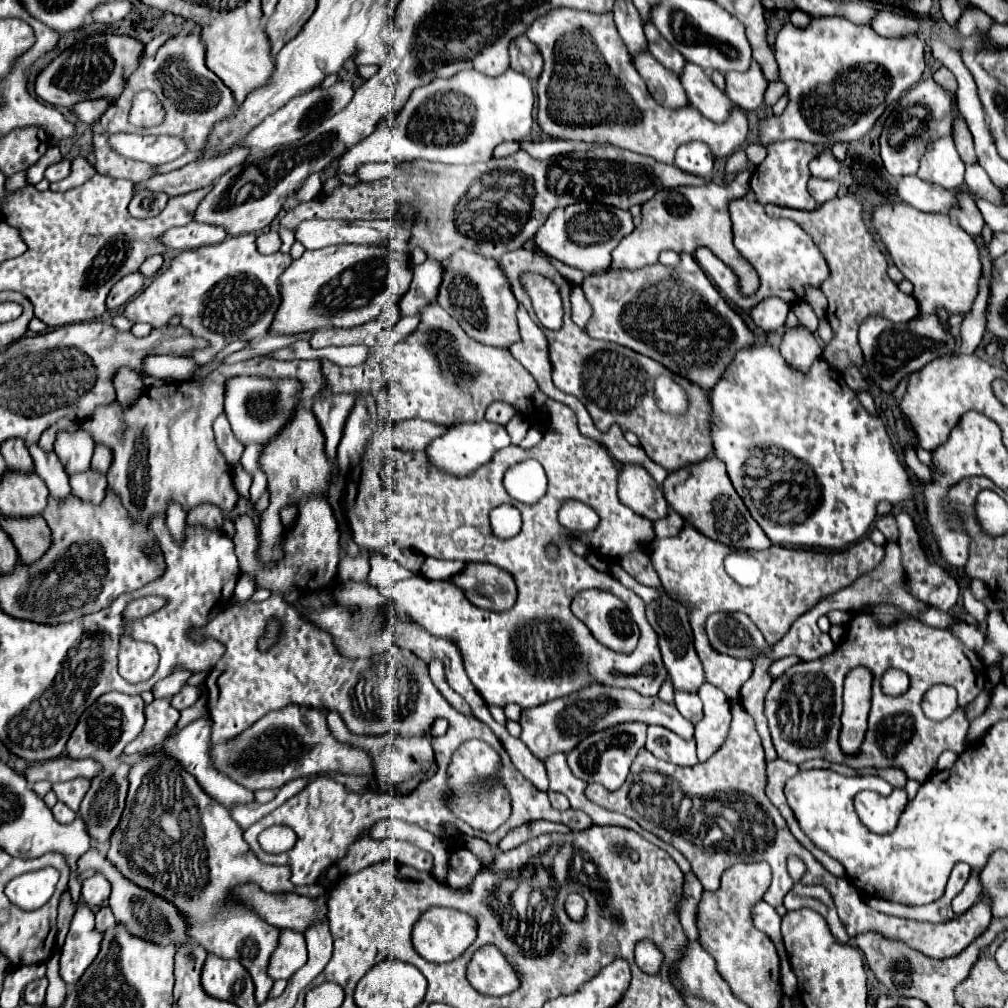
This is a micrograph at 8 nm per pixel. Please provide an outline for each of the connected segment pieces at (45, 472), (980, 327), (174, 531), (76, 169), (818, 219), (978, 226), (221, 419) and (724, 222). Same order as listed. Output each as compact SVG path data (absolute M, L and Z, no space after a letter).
M38 444L30 446L28 450L34 456L36 474L46 482L50 490L50 498L54 498L58 504L64 504L70 496L70 484L68 474L64 472L64 466L60 464L58 456L54 452L44 452Z
M983 275L980 277L979 286L980 290L972 304L972 310L964 317L959 330L960 349L956 351L957 354L973 354L986 330L985 313L989 292L988 282Z
M170 502L166 508L166 524L170 528L170 534L180 542L184 538L184 524L186 524L186 512L182 510L180 504Z
M77 157L71 161L71 172L69 176L53 185L52 191L65 192L78 187L86 180L90 180L96 174L96 170L90 166L90 162L84 157Z
M836 198L828 204L822 204L816 212L804 212L804 210L792 210L792 208L780 208L780 206L768 206L768 212L772 216L782 216L794 220L798 226L802 226L812 240L822 250L828 266L830 266L830 278L820 286L824 296L828 298L828 310L826 318L832 326L834 338L824 346L822 358L838 370L844 372L852 366L862 366L864 356L858 346L858 326L864 322L870 314L882 314L888 320L900 320L910 322L920 314L918 304L914 296L908 296L898 290L898 286L888 276L888 260L878 248L876 240L872 238L868 226L864 224L864 206L856 198Z
M956 190L956 198L958 198L958 204L962 208L954 208L950 210L950 218L962 228L966 230L970 236L980 236L982 234L982 228L984 228L984 218L980 214L980 210L976 208L974 204L974 198L968 190Z
M220 414L216 418L216 442L218 442L218 448L220 452L224 454L224 458L228 460L228 464L238 464L240 456L242 456L242 450L244 446L236 440L236 436L232 434L230 430L230 422L224 414Z
M740 172L730 184L704 184L704 186L678 186L664 188L654 194L648 202L642 204L642 222L634 228L630 236L624 236L622 242L612 252L612 268L642 268L658 262L662 250L686 252L692 254L698 246L710 248L726 266L730 266L738 276L738 288L744 296L752 296L760 288L758 274L750 264L738 254L732 244L732 222L728 214L730 200L736 200L748 192L750 172Z

